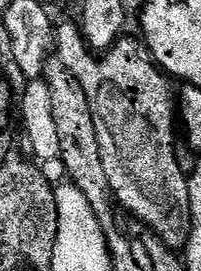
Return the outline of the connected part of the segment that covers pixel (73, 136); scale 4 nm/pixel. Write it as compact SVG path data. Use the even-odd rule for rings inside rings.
M55 55L50 56L45 63L43 79L51 91L51 112L55 115L55 127L59 131L60 158L65 165L68 180L75 187L79 187L79 191L83 191L87 203L91 203L91 211L95 211L99 219L101 228L112 230L115 198L103 171L103 155L99 155L99 135L95 131L87 95L83 87L79 87L75 75L71 75L71 71L67 71L67 67L63 67L63 63Z

